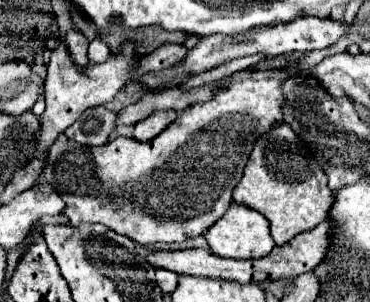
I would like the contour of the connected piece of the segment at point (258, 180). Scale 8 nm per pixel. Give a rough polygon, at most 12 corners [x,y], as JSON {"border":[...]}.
{"border":[[286,122],[250,152],[232,196],[276,244],[324,222],[326,174]]}

